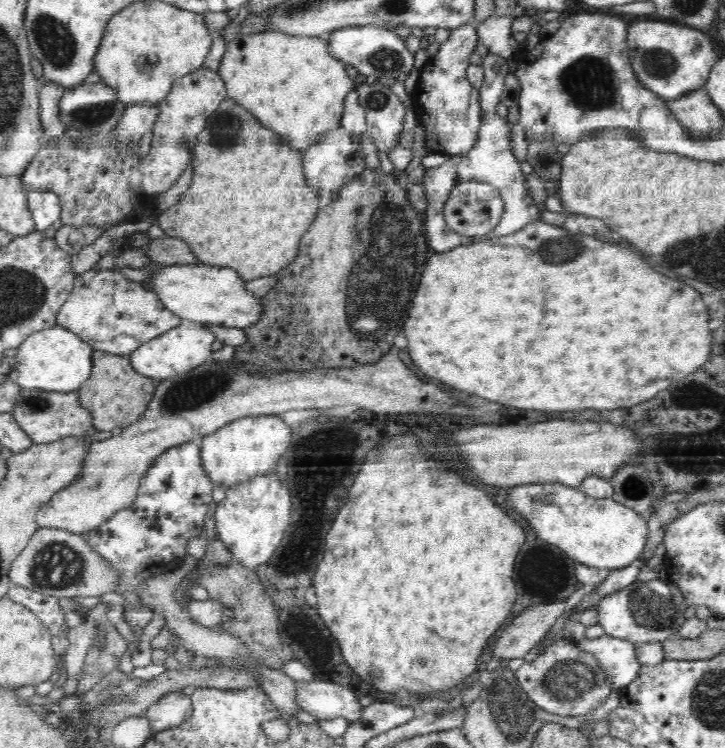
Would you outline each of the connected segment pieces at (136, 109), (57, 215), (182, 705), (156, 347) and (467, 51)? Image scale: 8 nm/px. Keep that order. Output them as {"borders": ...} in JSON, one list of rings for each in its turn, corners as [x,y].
{"borders":[[[[143,103],[142,105],[126,107],[122,118],[113,129],[117,130],[120,137],[137,139],[137,142],[140,142],[140,138],[144,134],[151,132],[154,121],[158,118],[158,112],[160,112],[159,105],[148,107]]],[[[50,191],[27,192],[27,205],[33,214],[36,230],[44,231],[61,219],[61,202],[58,195]]],[[[178,689],[151,703],[143,715],[149,721],[151,730],[161,732],[180,726],[187,718],[190,718],[191,711],[190,697]]],[[[182,321],[178,326],[171,327],[160,335],[142,343],[138,350],[130,354],[131,365],[138,374],[148,378],[156,378],[162,381],[172,375],[186,374],[187,371],[194,370],[196,366],[202,366],[203,362],[209,360],[213,353],[211,346],[215,341],[216,334],[205,324],[194,324]]],[[[462,25],[452,29],[450,38],[440,46],[438,54],[430,58],[420,71],[419,81],[411,96],[419,124],[426,132],[426,148],[430,153],[461,155],[472,149],[477,141],[485,110],[479,88],[466,79],[466,74],[478,41],[475,26]]]]}

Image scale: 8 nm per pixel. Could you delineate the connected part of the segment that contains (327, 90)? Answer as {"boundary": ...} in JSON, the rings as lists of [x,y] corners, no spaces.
{"boundary":[[[264,31],[258,34],[243,35],[239,33],[234,40],[226,44],[226,52],[218,73],[227,88],[227,96],[238,105],[252,112],[262,126],[276,130],[285,142],[294,142],[294,148],[304,150],[315,143],[320,134],[330,127],[341,126],[346,94],[356,87],[346,73],[342,60],[333,56],[325,37],[317,35],[292,35],[286,31]]]}

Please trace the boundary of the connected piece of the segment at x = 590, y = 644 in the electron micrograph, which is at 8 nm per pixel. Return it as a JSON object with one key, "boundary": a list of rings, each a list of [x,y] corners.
{"boundary":[[[606,634],[597,639],[585,637],[575,641],[575,646],[583,655],[590,655],[595,659],[612,690],[628,686],[634,678],[638,678],[640,667],[643,666],[637,658],[637,645],[608,637]]]}

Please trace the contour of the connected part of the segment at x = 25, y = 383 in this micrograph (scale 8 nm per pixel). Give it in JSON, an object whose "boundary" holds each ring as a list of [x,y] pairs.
{"boundary":[[[54,325],[48,329],[39,330],[30,334],[20,346],[12,358],[12,370],[8,374],[8,380],[28,390],[40,388],[42,390],[54,391],[78,391],[80,386],[87,381],[93,370],[93,347],[89,345],[74,331],[64,326]]]}

